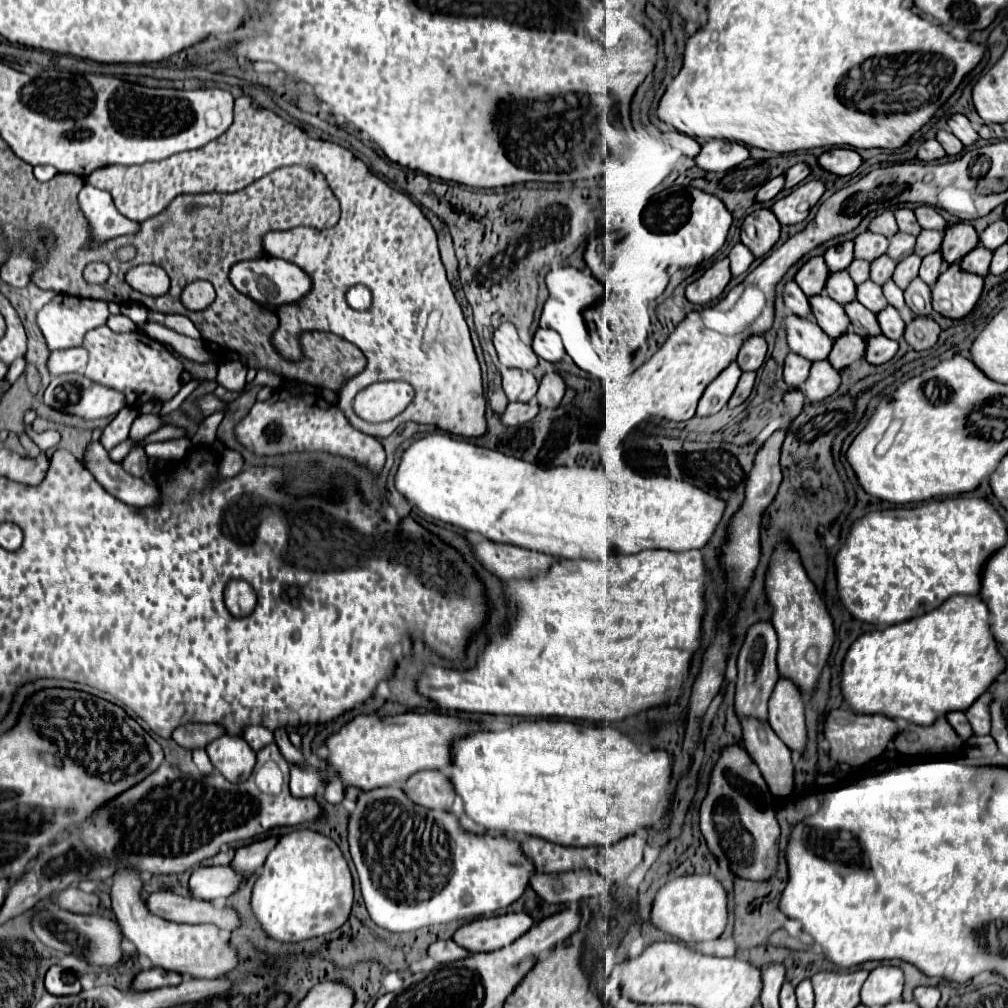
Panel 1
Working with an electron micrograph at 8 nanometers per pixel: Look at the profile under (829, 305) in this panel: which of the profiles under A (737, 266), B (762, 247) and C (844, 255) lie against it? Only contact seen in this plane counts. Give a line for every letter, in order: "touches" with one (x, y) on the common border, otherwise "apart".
A: apart
B: apart
C: apart

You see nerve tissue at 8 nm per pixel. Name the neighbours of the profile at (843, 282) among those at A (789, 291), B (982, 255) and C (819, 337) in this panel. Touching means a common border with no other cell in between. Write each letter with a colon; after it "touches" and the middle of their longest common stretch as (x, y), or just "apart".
A: apart
B: apart
C: apart

